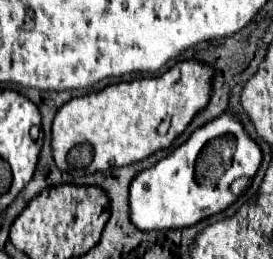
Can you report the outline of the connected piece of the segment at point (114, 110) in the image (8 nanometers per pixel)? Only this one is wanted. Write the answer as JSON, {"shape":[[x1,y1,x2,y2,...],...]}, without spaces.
{"shape":[[184,59,158,77,114,83,102,91,70,99,54,117,52,155,56,165,66,171,66,155,80,143,94,147,92,173,124,167,146,159,158,149,168,149,212,97,216,69,196,59]]}

